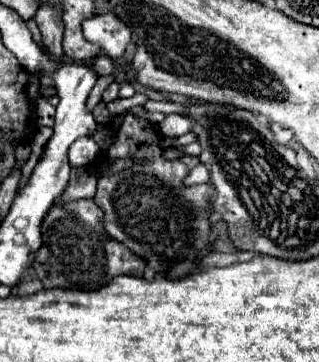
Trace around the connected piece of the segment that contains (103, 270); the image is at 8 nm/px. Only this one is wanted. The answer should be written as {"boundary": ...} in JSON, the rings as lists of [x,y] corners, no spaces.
{"boundary":[[[61,200],[51,208],[47,220],[43,220],[43,248],[35,256],[33,268],[47,290],[99,290],[115,276],[143,278],[145,262],[131,254],[131,250],[111,236],[103,228],[103,210],[93,200],[79,200],[63,204]]]}

